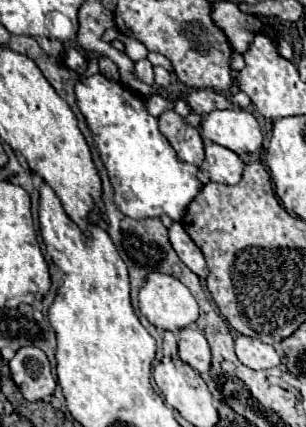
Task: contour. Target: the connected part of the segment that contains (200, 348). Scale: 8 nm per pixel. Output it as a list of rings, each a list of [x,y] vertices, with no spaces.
[[[186,326],[178,332],[178,336],[180,336],[180,342],[178,342],[180,358],[186,364],[190,364],[194,370],[208,372],[210,370],[210,346],[202,330],[198,330],[196,326]]]

